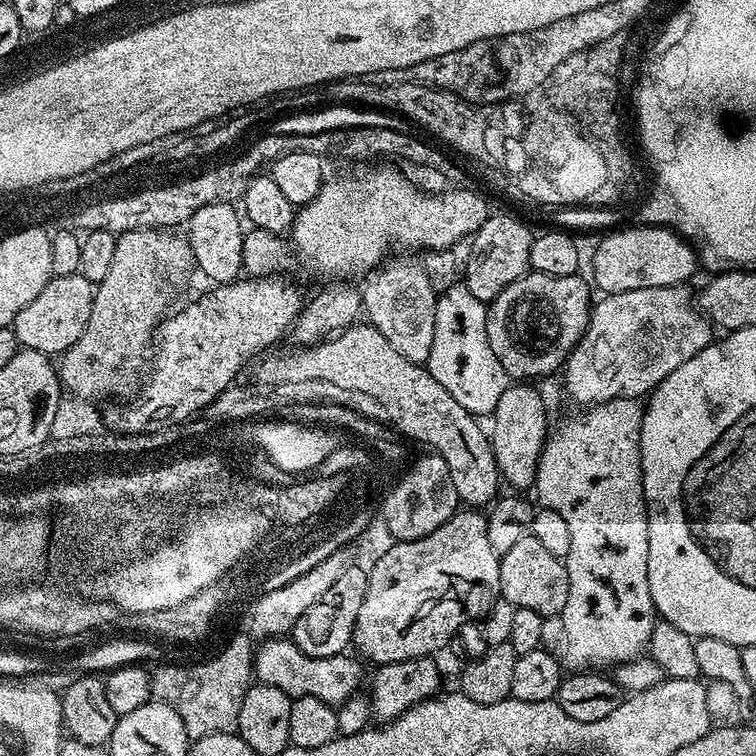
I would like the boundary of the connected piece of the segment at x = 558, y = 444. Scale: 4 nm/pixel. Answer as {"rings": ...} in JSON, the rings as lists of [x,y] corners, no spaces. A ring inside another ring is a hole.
{"rings":[[[620,396],[617,400],[607,400],[601,404],[594,404],[583,409],[581,416],[568,420],[560,429],[553,431],[544,442],[544,454],[540,458],[540,466],[536,469],[536,483],[534,485],[535,499],[543,507],[558,510],[565,522],[570,522],[570,554],[563,557],[568,571],[570,594],[566,598],[564,611],[558,617],[558,623],[564,627],[565,650],[562,660],[572,670],[608,670],[618,664],[625,664],[635,659],[645,651],[650,634],[658,623],[656,607],[650,598],[650,582],[648,581],[648,507],[644,504],[644,483],[640,469],[640,427],[644,417],[644,408],[636,398]]]}

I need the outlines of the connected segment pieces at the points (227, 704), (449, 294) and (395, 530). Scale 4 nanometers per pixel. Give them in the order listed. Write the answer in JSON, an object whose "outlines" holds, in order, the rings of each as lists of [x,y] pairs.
{"outlines":[[[[247,635],[220,656],[216,663],[207,664],[204,668],[167,668],[156,676],[156,692],[162,698],[160,703],[173,708],[178,718],[182,718],[189,741],[195,742],[210,734],[236,732],[242,698],[246,698],[254,683],[254,644],[251,639],[244,644],[246,639]]],[[[455,282],[437,295],[435,306],[434,339],[426,361],[428,373],[436,382],[441,383],[454,400],[468,413],[480,418],[491,415],[496,409],[498,398],[512,383],[502,364],[495,358],[490,342],[486,337],[487,305],[472,294],[462,282]]],[[[428,454],[407,465],[404,480],[400,480],[384,496],[384,524],[393,541],[417,540],[445,524],[461,507],[450,478],[450,466],[438,454]]]]}

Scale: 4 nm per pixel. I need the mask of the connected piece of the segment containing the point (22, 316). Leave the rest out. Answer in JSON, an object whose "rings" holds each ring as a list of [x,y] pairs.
{"rings":[[[79,274],[74,276],[53,276],[42,290],[42,294],[38,294],[38,298],[34,298],[34,302],[22,306],[22,310],[18,310],[18,314],[12,320],[10,327],[12,333],[16,335],[17,345],[20,348],[45,352],[49,358],[62,354],[67,348],[74,346],[74,342],[78,342],[78,338],[82,338],[82,330],[86,330],[86,322],[90,322],[93,291],[93,281],[87,280],[85,276]]]}

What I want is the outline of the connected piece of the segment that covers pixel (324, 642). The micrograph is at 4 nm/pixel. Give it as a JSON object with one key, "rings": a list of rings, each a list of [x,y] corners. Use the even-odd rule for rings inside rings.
{"rings":[[[345,567],[344,573],[326,590],[326,594],[322,594],[319,602],[310,606],[302,618],[298,618],[290,633],[292,641],[307,656],[326,658],[341,655],[352,643],[352,630],[356,625],[358,609],[362,606],[362,598],[366,598],[367,585],[368,573],[363,567]]]}

